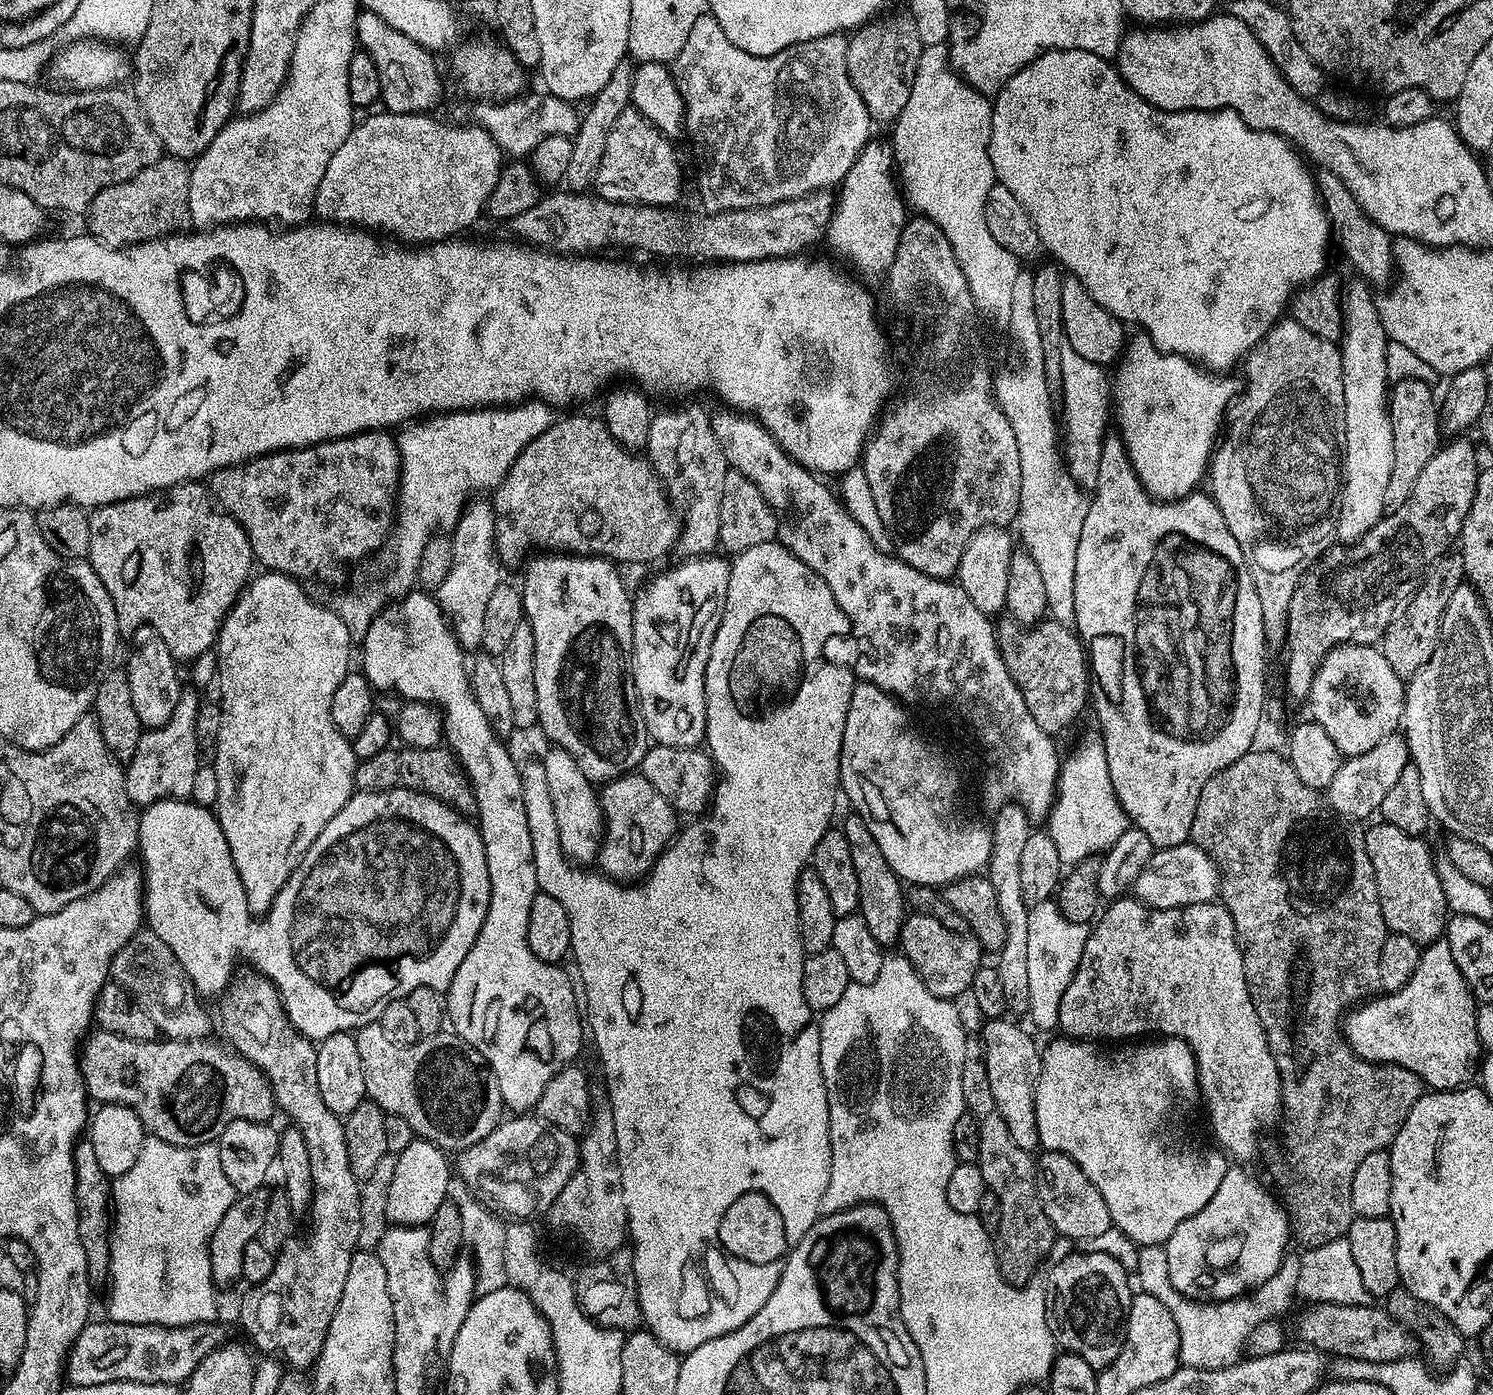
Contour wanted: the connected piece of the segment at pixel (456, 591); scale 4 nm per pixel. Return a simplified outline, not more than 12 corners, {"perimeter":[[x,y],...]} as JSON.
{"perimeter":[[473,499],[451,529],[434,592],[465,650],[480,648],[502,583],[496,515]]}

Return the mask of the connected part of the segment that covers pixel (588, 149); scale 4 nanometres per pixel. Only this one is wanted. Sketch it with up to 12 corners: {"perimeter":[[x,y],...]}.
{"perimeter":[[625,58],[592,97],[572,137],[562,184],[593,187],[610,126],[632,103]]}

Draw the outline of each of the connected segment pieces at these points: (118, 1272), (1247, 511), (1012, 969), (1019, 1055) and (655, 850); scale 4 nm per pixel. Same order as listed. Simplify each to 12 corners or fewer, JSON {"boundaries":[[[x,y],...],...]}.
{"boundaries":[[[149,1135],[112,1180],[123,1324],[211,1324],[220,1145]],[[1291,318],[1243,358],[1210,461],[1283,649],[1337,543],[1337,341]],[[1006,803],[991,821],[986,875],[1006,942],[994,966],[1008,1012],[1027,1013],[1030,905],[1022,898],[1028,815]],[[1008,1018],[987,1021],[986,1075],[1022,1150],[1040,1148],[1041,1045]],[[639,771],[598,795],[599,871],[639,882],[678,813]]]}

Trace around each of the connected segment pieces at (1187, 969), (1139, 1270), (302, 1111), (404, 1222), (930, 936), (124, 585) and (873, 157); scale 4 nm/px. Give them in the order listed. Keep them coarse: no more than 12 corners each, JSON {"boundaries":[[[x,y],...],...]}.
{"boundaries":[[[1116,898],[1065,1037],[1192,1047],[1215,1143],[1248,1162],[1280,1075],[1223,903]],[[1162,1244],[1135,1249],[1139,1291],[1170,1310],[1180,1363],[1220,1369],[1297,1299],[1300,1256],[1262,1286],[1201,1302],[1174,1290]],[[260,972],[219,997],[223,1039],[272,1084],[314,1178],[296,1269],[240,1296],[264,1354],[308,1370],[359,1246],[344,1121],[317,1045]],[[412,1141],[386,1194],[388,1219],[427,1225],[448,1200],[449,1153]],[[909,915],[899,951],[943,1000],[969,991],[982,967],[972,935]],[[195,480],[104,504],[86,559],[121,633],[215,645],[254,569]],[[869,139],[839,185],[826,244],[861,277],[896,257],[906,201],[891,143]]]}

